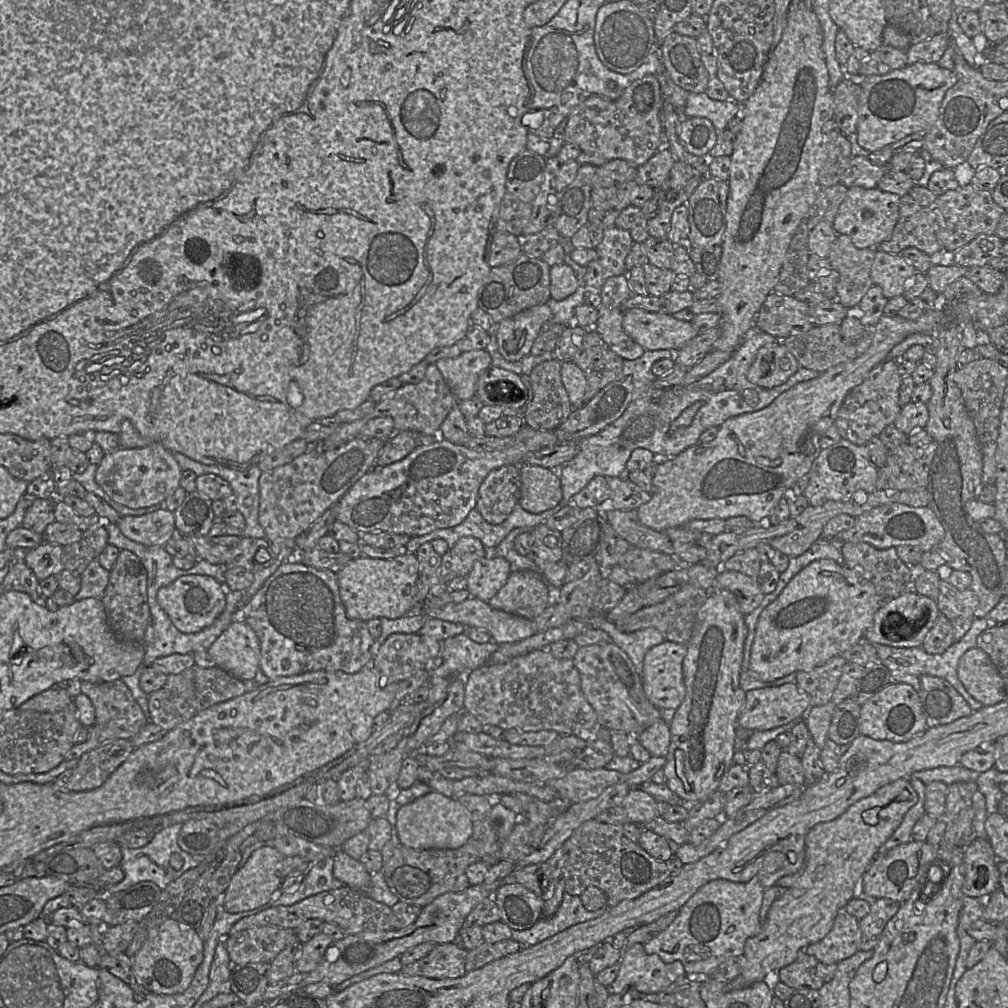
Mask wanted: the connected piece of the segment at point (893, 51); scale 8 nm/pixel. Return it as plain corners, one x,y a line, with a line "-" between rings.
882,44
878,49
869,53
861,65
859,74
860,77
885,75
906,65
906,51

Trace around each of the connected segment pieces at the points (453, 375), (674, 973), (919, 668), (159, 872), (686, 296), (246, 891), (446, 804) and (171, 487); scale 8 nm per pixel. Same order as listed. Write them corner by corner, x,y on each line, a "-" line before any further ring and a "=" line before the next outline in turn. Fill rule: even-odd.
486,349
462,352
455,358
442,358
435,362
451,392
458,401
476,395
480,373
491,366
491,356
=
636,943
622,952
620,969
609,987
610,993
625,995
633,987
642,994
658,994
686,976
682,962
666,964
657,954
647,954
643,944
=
974,618
970,629
961,638
961,640
954,642
945,652
941,654
928,654
922,647
912,647
912,648
895,648
886,645
874,645
878,655
878,662
886,666
892,676
892,681
896,683
907,683
911,685
917,693
921,689
920,678
923,675
931,675
940,677
948,681
956,691
965,699
968,703
972,712
975,712
983,707
983,705
975,700
970,694
965,690
963,684
958,678
958,664
962,655
971,648
976,647
977,637
985,631
987,628
994,626
998,623
990,622
987,618
=
182,823
172,824
155,832
152,840
141,848
131,849
121,847
122,859
119,867
124,872
124,878
121,882
108,886
107,894
116,894
143,881
151,881
161,890
164,890
173,880
180,877
184,872
198,866
204,860
205,856
191,855
183,851
178,845
178,836
182,825
-
174,853
180,855
183,860
183,865
178,870
174,870
170,865
170,856
=
671,290
658,297
635,294
622,303
621,309
625,312
629,309
639,308
648,312
672,315
683,309
689,309
692,306
695,301
693,291
678,292
=
273,846
255,850
244,866
238,868
223,893
223,906
229,913
240,913
267,904
280,892
284,856
=
432,791
399,808
396,814
396,830
401,845
407,848
457,849
472,836
473,821
459,801
=
161,443
144,448
118,448
105,454
98,465
95,480
115,502
138,509
163,504
180,487
182,470
172,452

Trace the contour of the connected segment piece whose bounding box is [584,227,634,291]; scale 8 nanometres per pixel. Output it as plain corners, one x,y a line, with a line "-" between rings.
617,227
604,229
602,241
595,248
597,258
585,267
587,288
600,291
608,278
625,274
625,260
633,243
628,230

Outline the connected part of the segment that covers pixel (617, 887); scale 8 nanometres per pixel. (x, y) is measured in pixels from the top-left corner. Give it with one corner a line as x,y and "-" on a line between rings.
594,819
586,821
572,833
563,848
566,852
565,892
581,896
587,887
597,887
605,893
607,907
635,899
671,875
666,862
657,861
624,835
622,824
601,823

